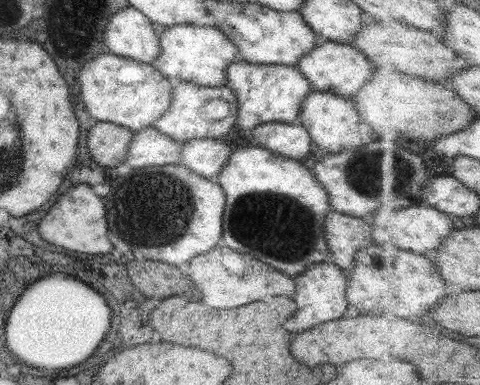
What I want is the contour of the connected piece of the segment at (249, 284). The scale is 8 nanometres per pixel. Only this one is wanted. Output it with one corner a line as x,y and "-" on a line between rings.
218,244
212,250
191,258
182,268
182,273
192,276
192,282
202,294
202,302
212,308
236,308
256,302
264,296
292,296
293,278
276,272
274,268
247,254
234,252
231,248

